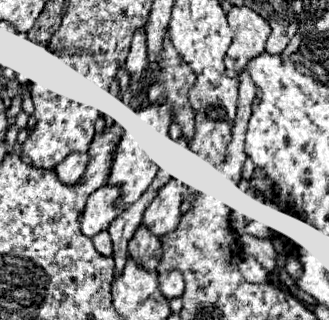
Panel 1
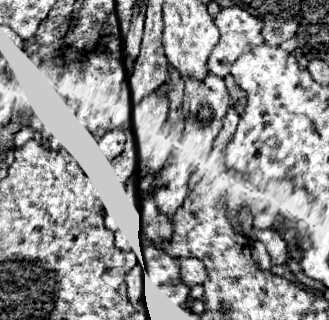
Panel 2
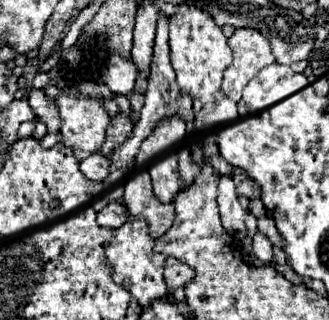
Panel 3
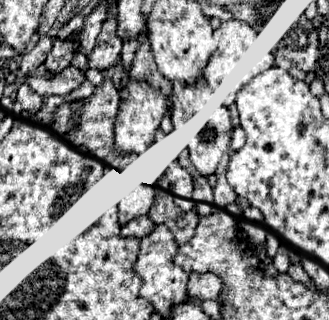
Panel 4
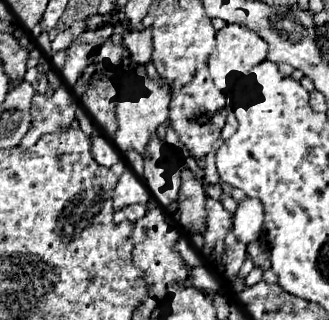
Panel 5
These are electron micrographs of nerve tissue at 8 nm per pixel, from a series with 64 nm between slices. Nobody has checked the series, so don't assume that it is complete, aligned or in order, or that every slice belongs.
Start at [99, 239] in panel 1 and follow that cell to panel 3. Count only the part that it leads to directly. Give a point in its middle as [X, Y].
[115, 215]

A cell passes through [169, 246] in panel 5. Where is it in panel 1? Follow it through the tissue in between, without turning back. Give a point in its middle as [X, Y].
[135, 296]

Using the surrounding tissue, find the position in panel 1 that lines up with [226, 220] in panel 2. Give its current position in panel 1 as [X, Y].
[219, 230]

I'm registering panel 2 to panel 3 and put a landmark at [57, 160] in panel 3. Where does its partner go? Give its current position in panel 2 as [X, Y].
[62, 157]

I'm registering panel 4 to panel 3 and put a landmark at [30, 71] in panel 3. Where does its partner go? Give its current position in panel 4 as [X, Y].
[17, 70]

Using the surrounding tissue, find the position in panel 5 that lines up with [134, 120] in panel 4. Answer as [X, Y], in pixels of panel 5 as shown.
[135, 128]

